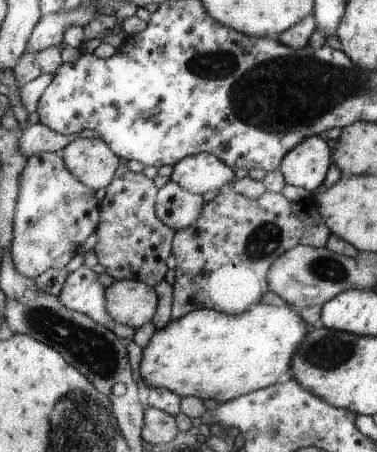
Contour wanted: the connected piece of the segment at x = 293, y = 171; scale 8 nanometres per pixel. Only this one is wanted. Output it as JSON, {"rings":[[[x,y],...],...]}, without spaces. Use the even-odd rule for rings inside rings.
{"rings":[[[313,135],[285,155],[279,168],[288,184],[313,192],[325,182],[334,162],[326,141],[322,135]]]}

